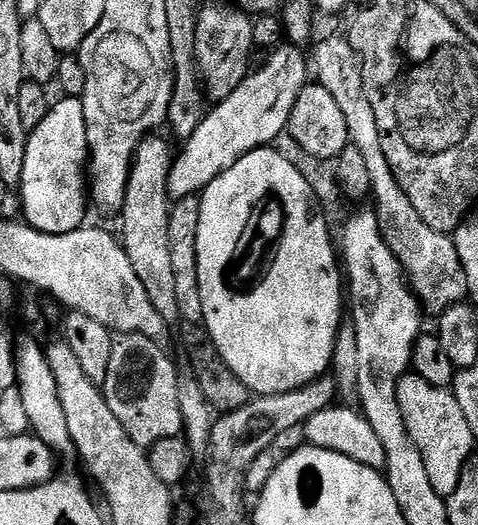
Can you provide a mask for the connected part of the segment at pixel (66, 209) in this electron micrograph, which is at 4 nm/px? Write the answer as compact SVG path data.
M79 95L68 96L51 105L42 118L38 127L31 129L28 145L24 151L24 165L18 191L20 204L24 207L23 219L29 228L36 228L46 234L66 234L81 227L84 220L84 200L86 204L86 169L89 167L88 158L88 131L86 130L86 114L84 101Z

